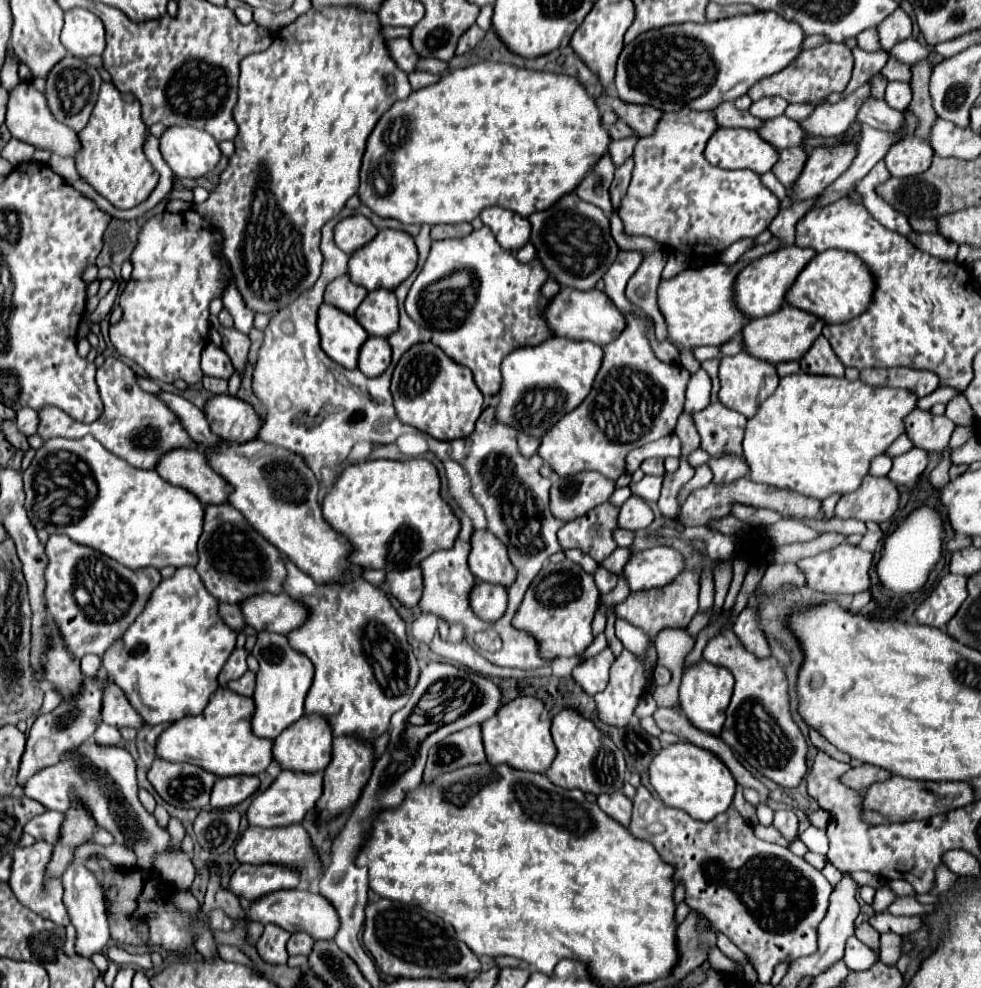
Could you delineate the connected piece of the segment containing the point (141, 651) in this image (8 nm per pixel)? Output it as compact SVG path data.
M180 567L152 591L144 611L130 625L126 635L106 651L102 667L128 695L130 703L148 725L174 723L186 715L198 715L206 707L210 695L218 689L216 677L234 651L234 643L236 633L226 627L218 615L218 599L202 587L202 579L198 579L194 567Z

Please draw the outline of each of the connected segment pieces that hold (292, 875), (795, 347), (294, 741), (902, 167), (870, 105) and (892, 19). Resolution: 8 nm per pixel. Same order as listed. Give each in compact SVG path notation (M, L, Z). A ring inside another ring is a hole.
M240 865L232 875L230 875L230 885L228 889L236 897L244 897L250 903L256 899L280 891L280 889L294 889L300 883L298 871L280 867L280 865Z
M784 305L780 311L760 317L760 319L752 319L744 325L742 329L742 347L746 353L758 357L758 359L766 359L768 363L782 363L782 361L798 361L814 343L814 339L822 333L824 321L820 321L818 317L800 311L792 305Z
M304 715L294 725L284 729L278 739L274 739L274 761L280 765L282 771L294 773L318 773L326 769L332 757L332 729L320 715Z
M908 135L890 147L890 151L884 155L884 163L892 177L910 177L926 171L932 155L934 151L924 139Z
M868 97L858 109L858 121L880 131L896 131L902 125L902 111L894 111L884 99Z
M898 7L892 15L888 15L880 25L878 25L878 33L880 33L880 43L884 51L890 51L896 43L904 41L906 37L912 35L912 21L910 17Z

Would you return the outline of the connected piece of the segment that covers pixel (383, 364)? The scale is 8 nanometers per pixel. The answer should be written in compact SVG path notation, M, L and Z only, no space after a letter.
M368 337L358 357L358 369L366 377L378 377L388 369L390 355L392 351L386 337Z

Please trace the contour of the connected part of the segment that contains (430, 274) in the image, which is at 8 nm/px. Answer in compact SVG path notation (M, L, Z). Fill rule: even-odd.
M482 227L480 231L472 231L462 239L432 243L424 269L408 291L406 313L410 315L410 319L414 319L414 323L432 333L434 345L450 355L450 359L472 371L474 383L488 397L500 391L500 363L510 351L524 345L538 345L552 337L542 319L542 309L546 307L548 299L540 295L540 287L546 279L548 273L538 259L526 265L518 263L514 253L504 251L494 239L492 231L488 227Z

